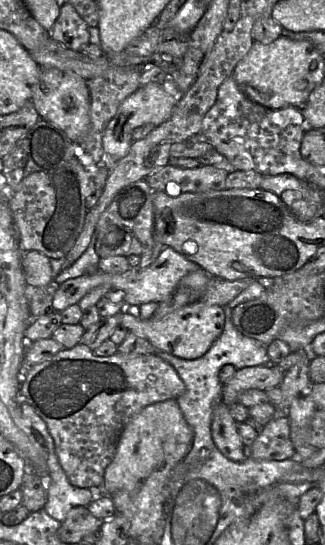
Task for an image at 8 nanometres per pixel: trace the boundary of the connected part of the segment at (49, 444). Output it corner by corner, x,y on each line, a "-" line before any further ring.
20,399
20,409
32,427
43,437
48,453
47,503
44,509
54,519
62,522
69,511
78,506
88,506
97,495
90,488
80,488
70,483
56,454
54,440
44,420
26,402

